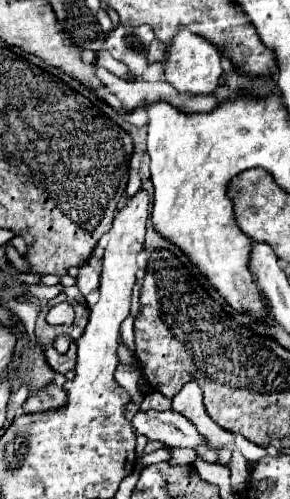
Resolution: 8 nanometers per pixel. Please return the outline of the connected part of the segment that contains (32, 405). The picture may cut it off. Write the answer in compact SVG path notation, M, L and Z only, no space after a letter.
M53 384L47 386L45 390L31 394L23 406L25 414L33 414L33 412L45 412L45 410L59 410L61 406L65 406L67 402L67 394L61 388L55 388Z

